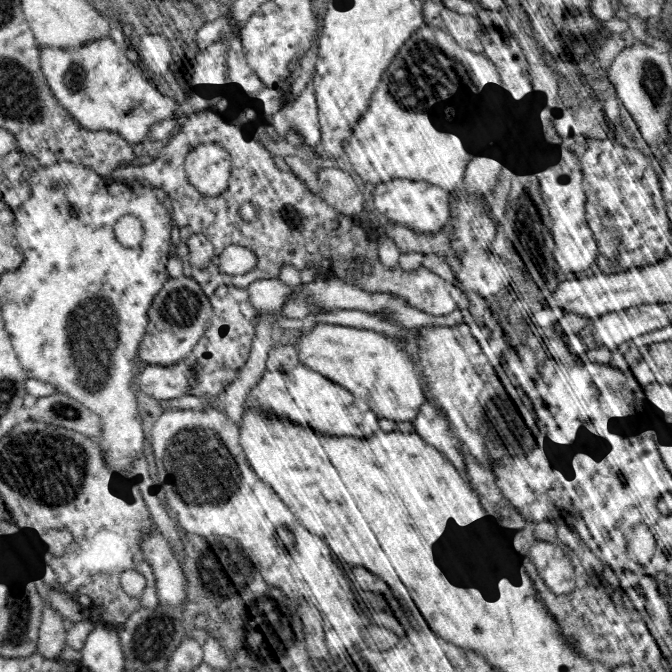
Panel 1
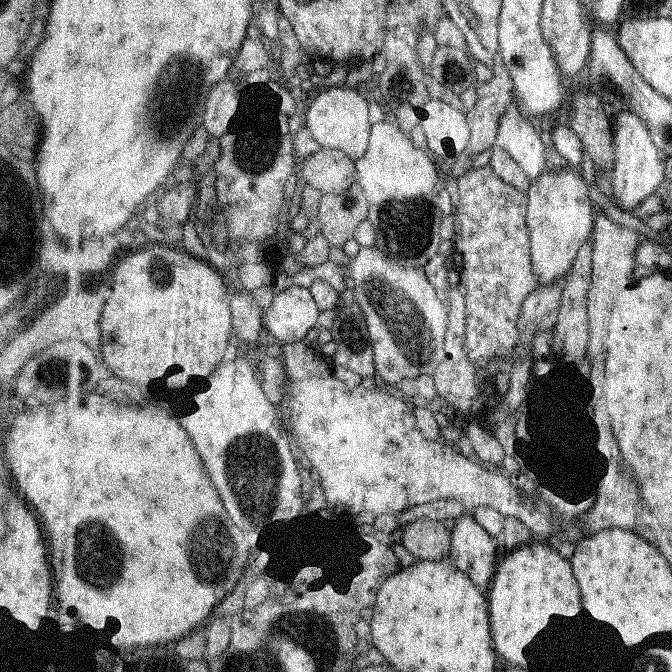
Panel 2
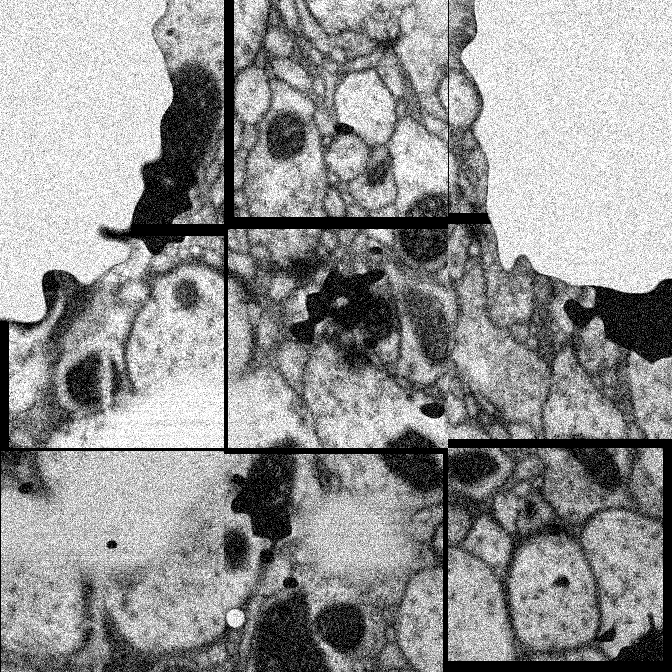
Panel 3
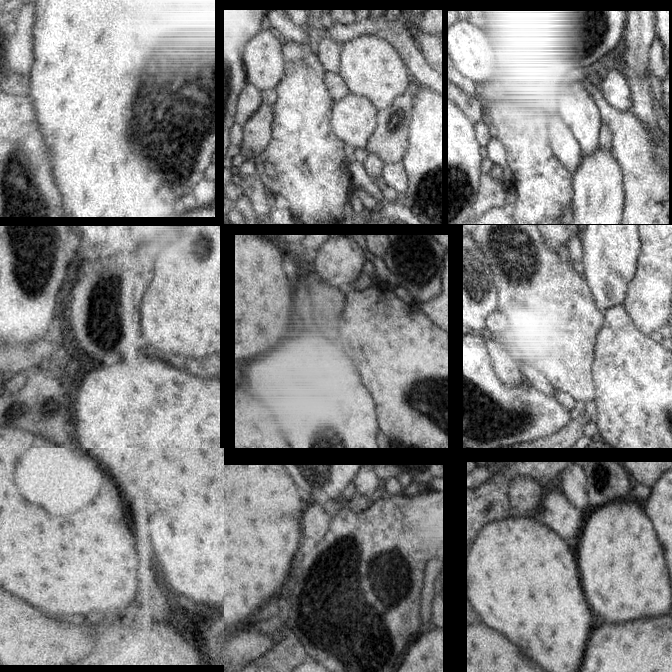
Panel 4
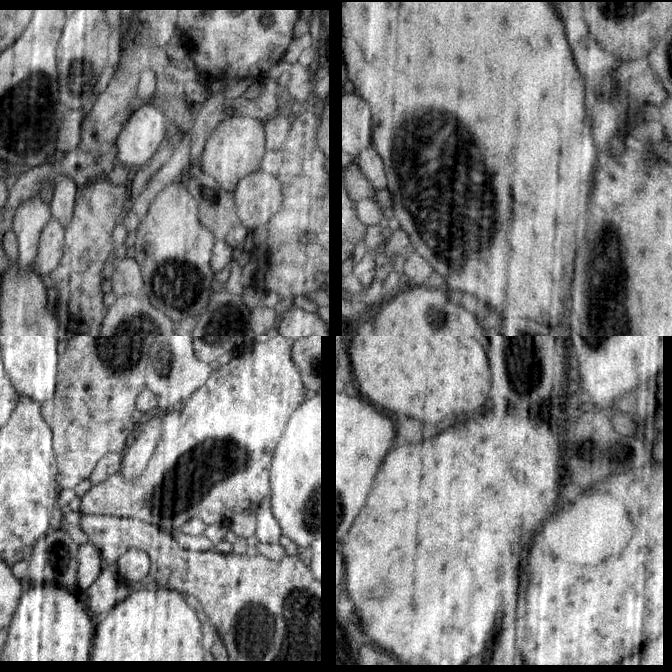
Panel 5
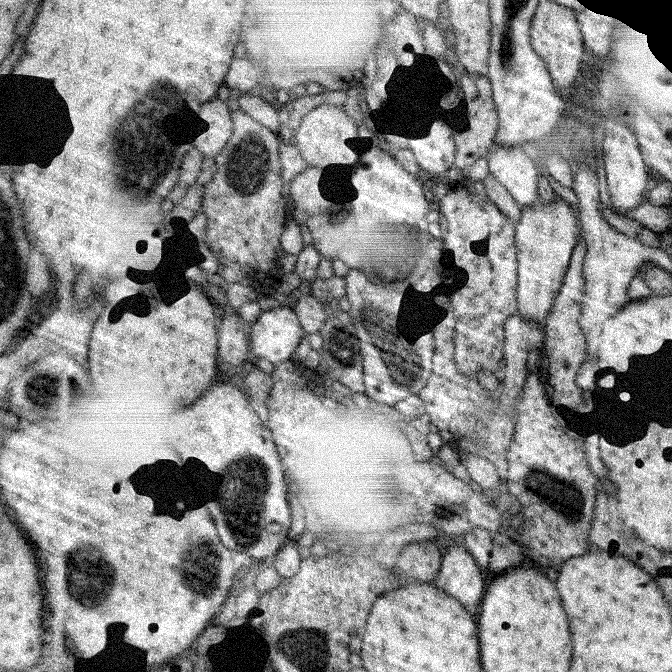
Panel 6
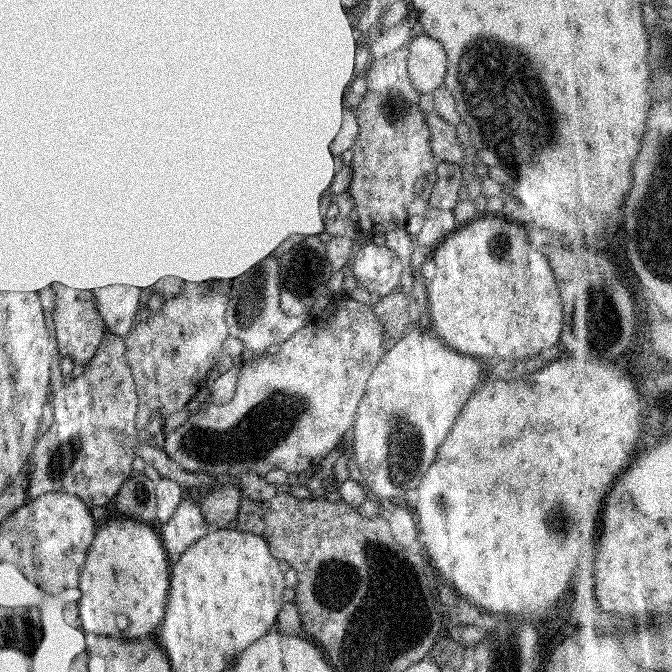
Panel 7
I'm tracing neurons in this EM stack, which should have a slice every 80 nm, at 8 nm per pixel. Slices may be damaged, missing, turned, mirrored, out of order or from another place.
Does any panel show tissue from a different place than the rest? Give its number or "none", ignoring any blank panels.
1

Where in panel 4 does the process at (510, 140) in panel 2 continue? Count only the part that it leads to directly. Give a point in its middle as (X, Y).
(576, 106)

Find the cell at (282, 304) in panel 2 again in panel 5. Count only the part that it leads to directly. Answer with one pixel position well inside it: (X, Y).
(300, 334)

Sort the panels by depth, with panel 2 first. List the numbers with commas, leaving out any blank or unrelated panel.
2, 6, 3, 7, 4, 5

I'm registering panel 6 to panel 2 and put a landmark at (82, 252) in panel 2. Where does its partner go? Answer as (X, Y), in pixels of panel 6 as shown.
(72, 272)

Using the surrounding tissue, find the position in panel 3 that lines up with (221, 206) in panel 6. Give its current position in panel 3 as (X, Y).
(260, 174)

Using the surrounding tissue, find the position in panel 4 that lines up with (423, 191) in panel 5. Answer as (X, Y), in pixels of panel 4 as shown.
(197, 118)

